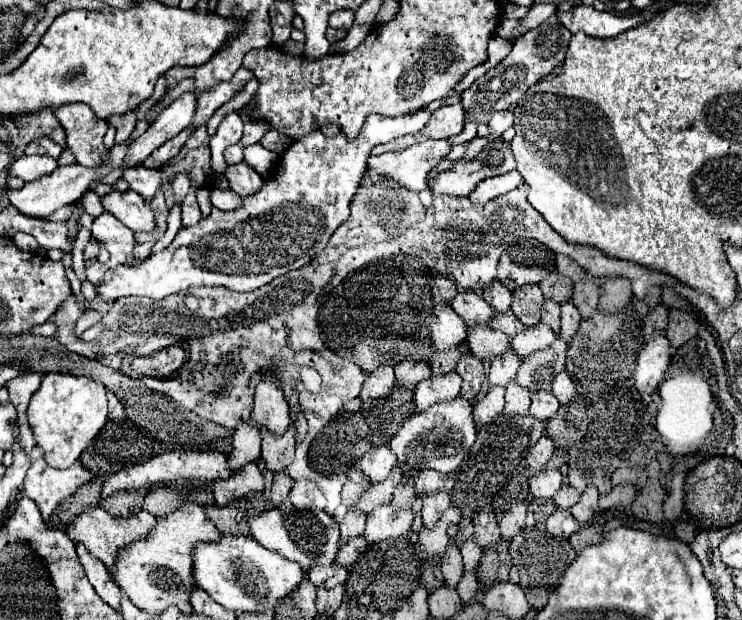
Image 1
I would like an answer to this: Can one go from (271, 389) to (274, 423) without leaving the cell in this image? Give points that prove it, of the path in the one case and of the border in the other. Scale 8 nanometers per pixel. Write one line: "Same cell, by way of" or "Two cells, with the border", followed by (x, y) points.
Same cell, by way of (277, 406)

